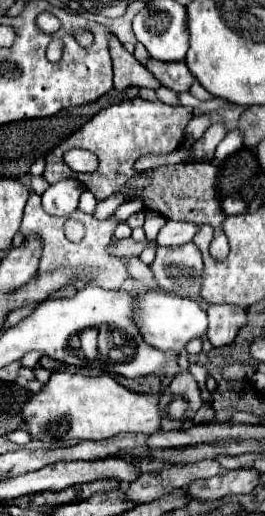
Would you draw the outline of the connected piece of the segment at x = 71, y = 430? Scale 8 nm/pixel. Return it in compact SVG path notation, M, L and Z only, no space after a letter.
M54 371L46 381L44 389L34 393L20 409L20 415L26 423L28 433L32 439L40 441L68 441L68 439L92 439L102 441L114 437L118 433L146 433L152 435L160 431L160 409L158 409L158 395L140 395L128 391L120 383L116 383L108 373L90 377L90 375L72 375L66 371Z

